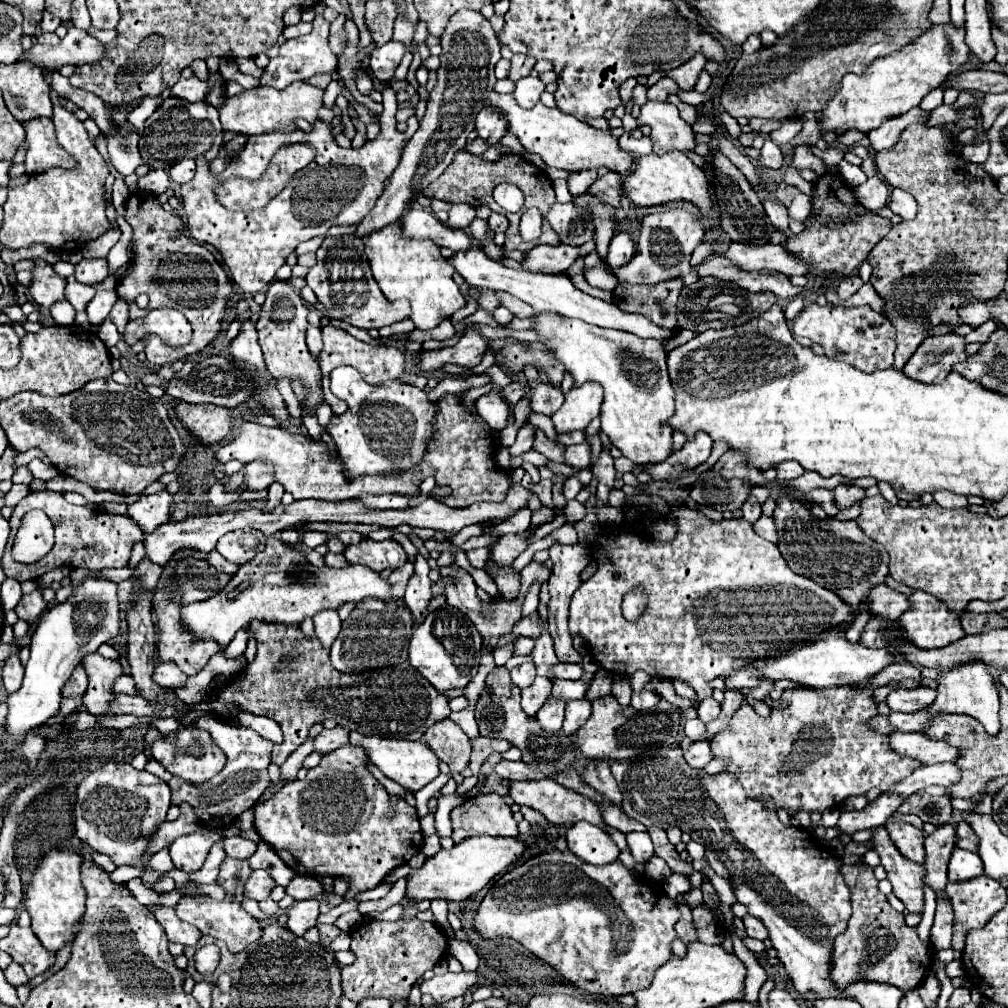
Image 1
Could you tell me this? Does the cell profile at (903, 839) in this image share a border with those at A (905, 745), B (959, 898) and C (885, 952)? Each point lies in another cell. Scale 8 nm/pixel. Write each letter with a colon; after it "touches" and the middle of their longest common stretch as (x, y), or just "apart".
A: apart
B: apart
C: apart

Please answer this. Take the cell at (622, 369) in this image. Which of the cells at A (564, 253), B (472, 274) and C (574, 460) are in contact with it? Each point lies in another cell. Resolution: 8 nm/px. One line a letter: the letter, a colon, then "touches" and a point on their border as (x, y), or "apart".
A: apart
B: touches (599, 325)
C: apart

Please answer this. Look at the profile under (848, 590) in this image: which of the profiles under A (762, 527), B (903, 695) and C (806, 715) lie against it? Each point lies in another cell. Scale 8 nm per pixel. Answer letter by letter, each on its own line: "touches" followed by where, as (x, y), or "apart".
A: touches (776, 529)
B: apart
C: apart

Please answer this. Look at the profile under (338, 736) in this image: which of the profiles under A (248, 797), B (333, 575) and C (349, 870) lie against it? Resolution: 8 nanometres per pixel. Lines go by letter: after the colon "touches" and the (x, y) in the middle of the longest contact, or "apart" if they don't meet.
A: apart
B: apart
C: touches (336, 748)

